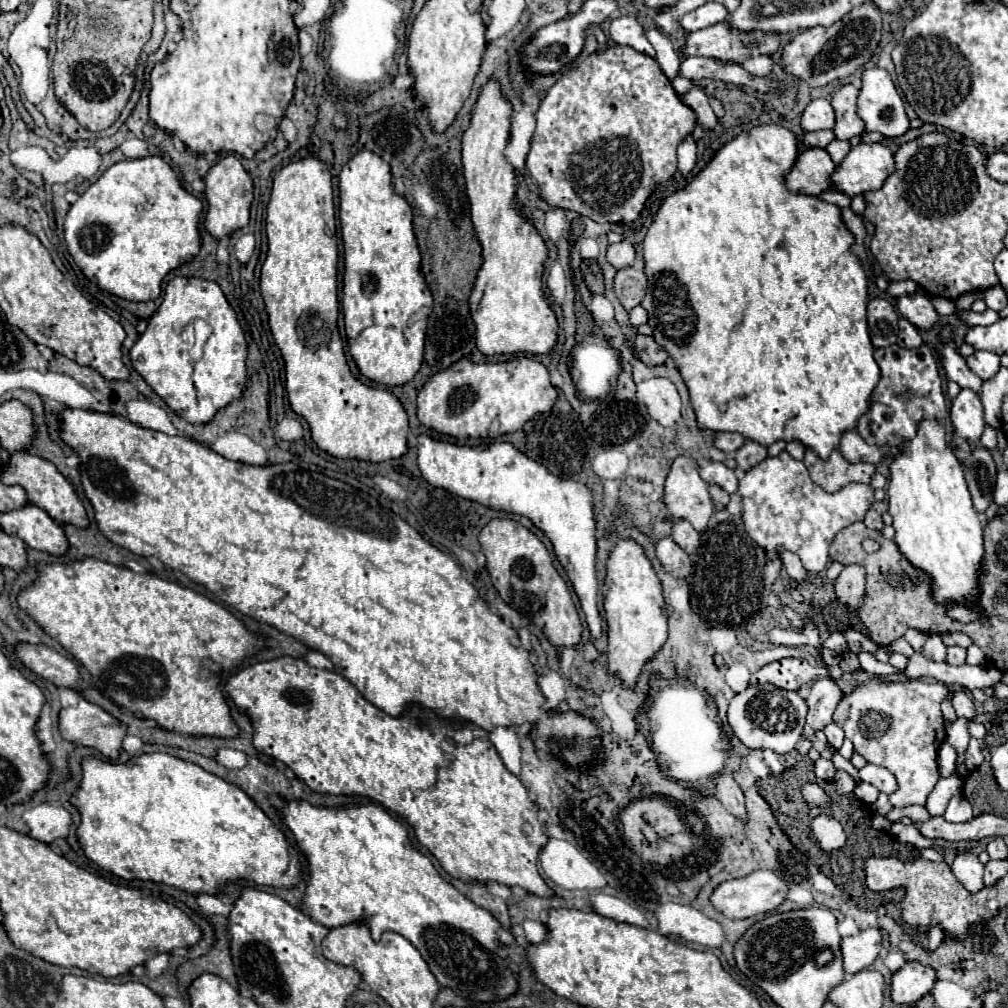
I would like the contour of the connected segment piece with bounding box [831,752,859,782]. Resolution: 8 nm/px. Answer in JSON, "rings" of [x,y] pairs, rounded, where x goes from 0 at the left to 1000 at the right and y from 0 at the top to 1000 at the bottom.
{"rings":[[[828,746],[828,748],[824,750],[824,756],[826,756],[826,760],[828,760],[830,764],[840,764],[840,766],[848,772],[848,776],[852,776],[852,772],[850,772],[850,764],[846,762],[846,758],[844,758],[842,754],[838,754],[832,746]]]}

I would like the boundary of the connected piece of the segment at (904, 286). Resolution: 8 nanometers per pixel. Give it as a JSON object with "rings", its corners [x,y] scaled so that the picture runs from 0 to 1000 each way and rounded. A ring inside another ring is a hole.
{"rings":[[[884,280],[882,282],[882,288],[880,288],[880,292],[886,294],[886,296],[902,294],[902,292],[908,292],[908,290],[910,290],[908,280]]]}

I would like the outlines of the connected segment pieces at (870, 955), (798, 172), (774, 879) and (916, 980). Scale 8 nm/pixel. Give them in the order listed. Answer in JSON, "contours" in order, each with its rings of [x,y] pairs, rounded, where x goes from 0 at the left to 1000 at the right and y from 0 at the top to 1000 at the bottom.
{"contours":[[[[872,921],[854,923],[848,929],[840,929],[834,935],[836,944],[836,960],[838,966],[850,966],[858,960],[864,960],[876,937],[876,929]]],[[[803,147],[793,153],[787,169],[781,175],[781,187],[793,192],[813,194],[814,190],[826,188],[824,173],[830,169],[830,163],[824,159],[820,149]]],[[[751,863],[739,871],[729,871],[713,877],[705,887],[705,897],[721,911],[745,911],[751,907],[761,907],[771,903],[779,895],[781,885],[783,881],[777,871],[769,869],[765,863]]],[[[900,954],[886,966],[884,990],[890,996],[908,996],[926,982],[930,974],[930,962],[912,954]]]]}

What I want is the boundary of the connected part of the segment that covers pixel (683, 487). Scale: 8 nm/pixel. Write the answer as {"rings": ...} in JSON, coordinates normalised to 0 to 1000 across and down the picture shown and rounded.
{"rings":[[[674,452],[666,460],[660,478],[660,500],[668,514],[684,516],[689,526],[699,526],[707,510],[703,480],[695,476],[688,454]]]}

